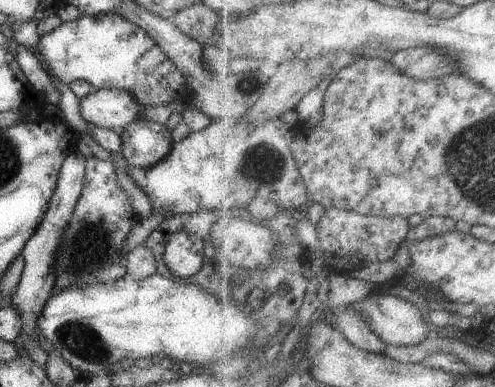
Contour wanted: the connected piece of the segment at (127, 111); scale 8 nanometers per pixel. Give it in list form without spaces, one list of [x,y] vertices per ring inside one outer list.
[[[99,88],[79,100],[81,117],[93,127],[125,128],[139,119],[139,110],[142,112],[142,109],[130,93],[115,88]]]

